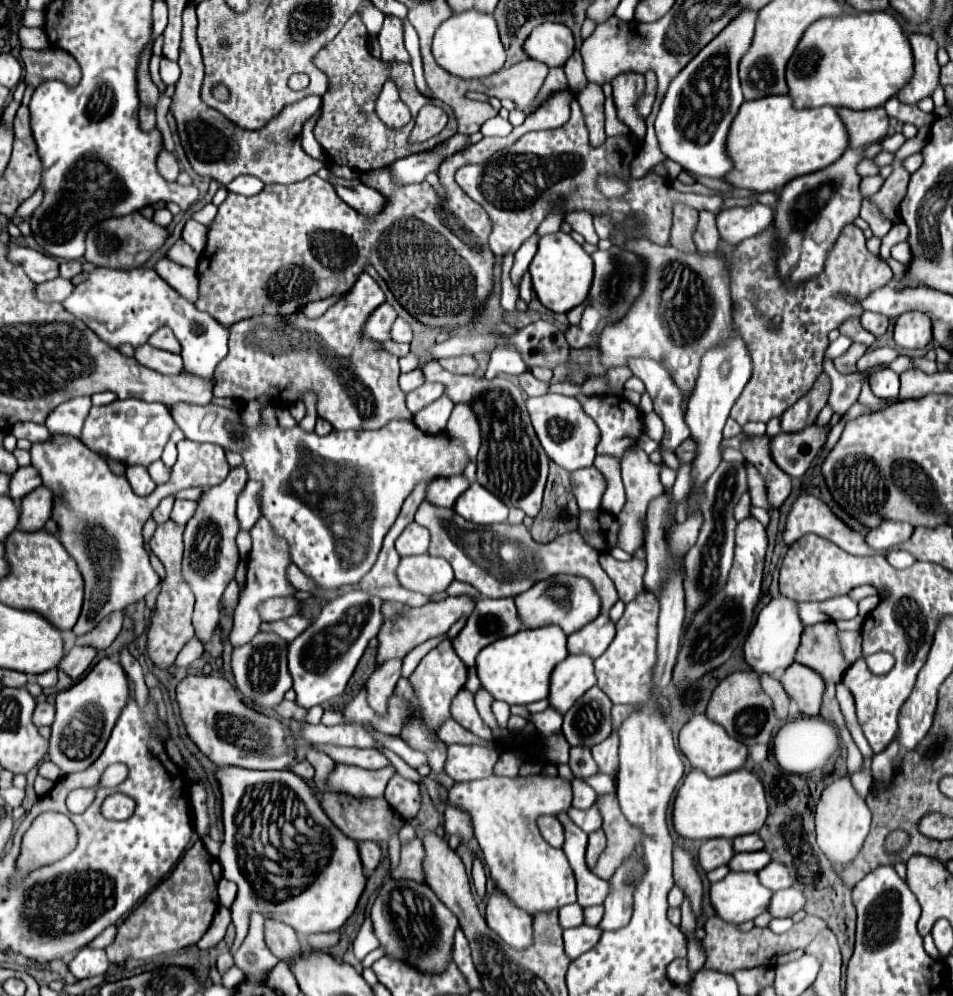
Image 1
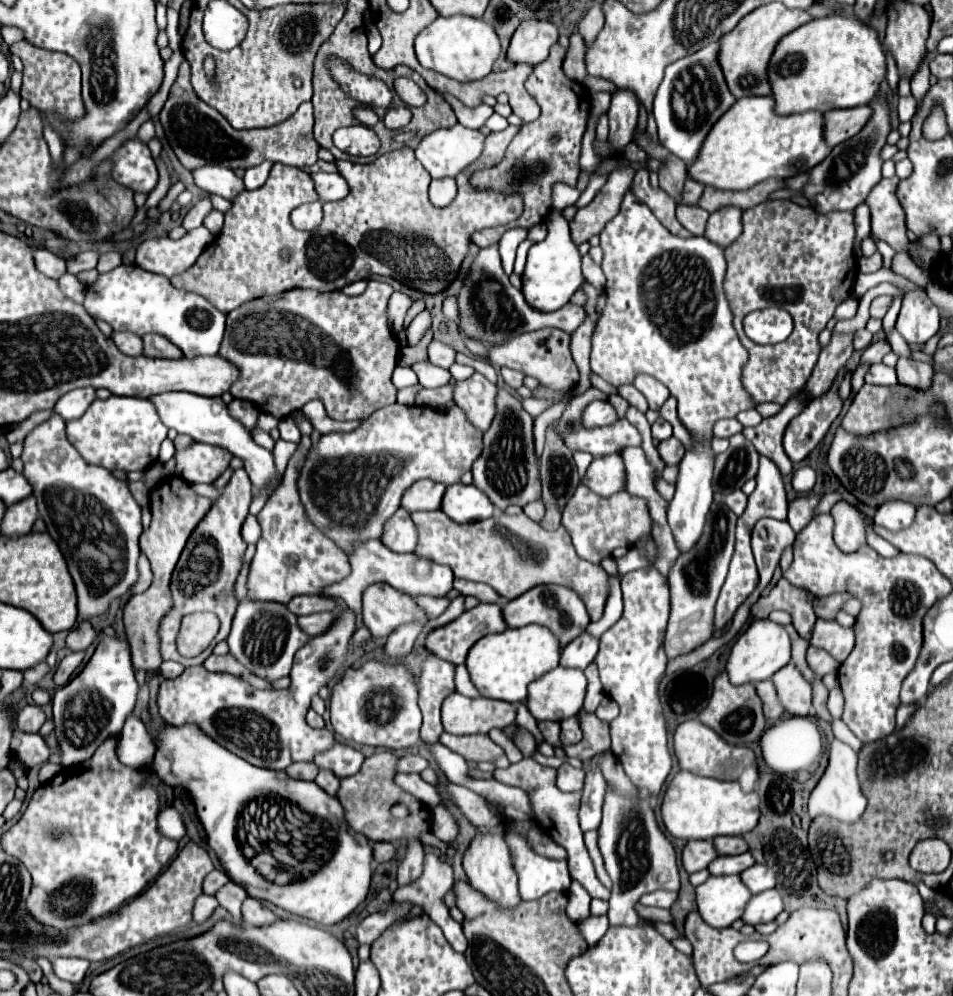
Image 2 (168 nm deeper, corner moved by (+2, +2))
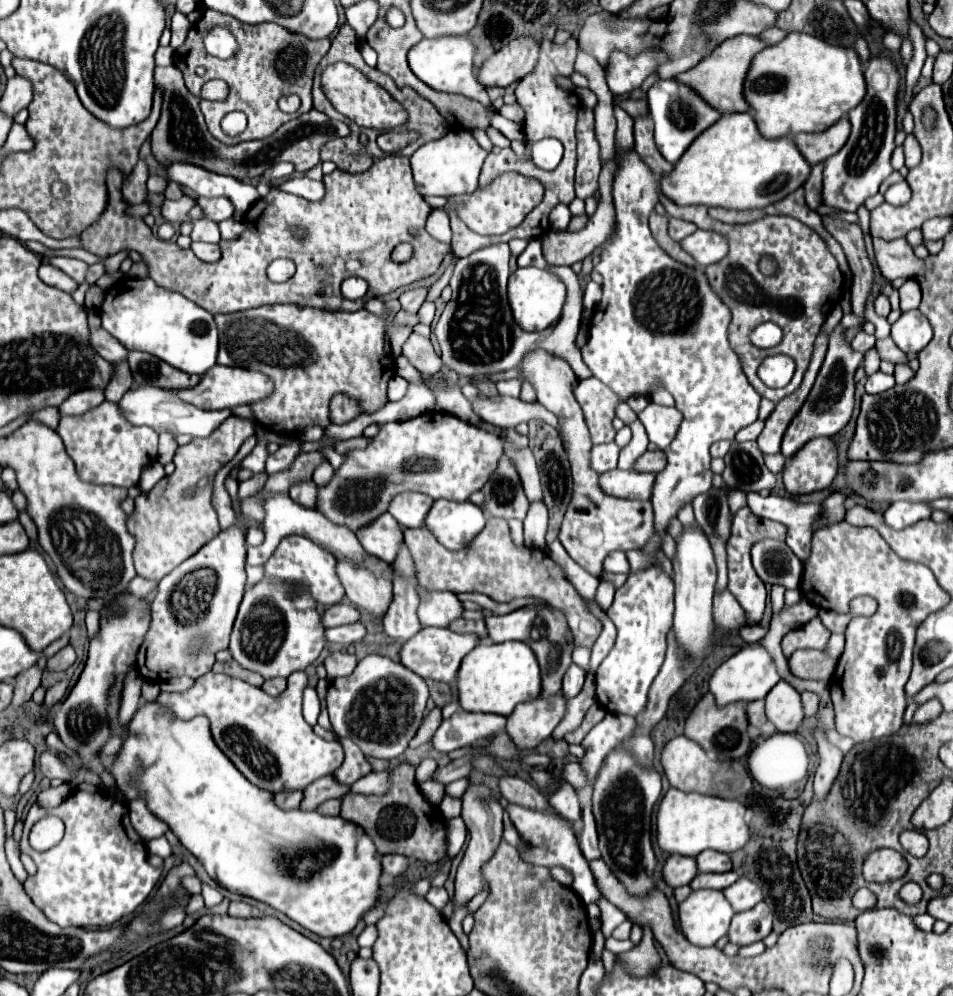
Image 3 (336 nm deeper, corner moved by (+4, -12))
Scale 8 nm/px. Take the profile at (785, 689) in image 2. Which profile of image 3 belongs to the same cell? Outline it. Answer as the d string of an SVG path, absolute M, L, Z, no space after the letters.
M780 680L766 696L766 716L778 732L796 732L804 720L798 690L786 680Z

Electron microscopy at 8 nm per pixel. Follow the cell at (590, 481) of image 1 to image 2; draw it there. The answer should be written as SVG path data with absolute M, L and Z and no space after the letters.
M610 454L606 458L592 460L582 482L590 486L590 490L594 490L596 494L610 496L626 486L624 476L626 476L626 470L624 470L622 456Z

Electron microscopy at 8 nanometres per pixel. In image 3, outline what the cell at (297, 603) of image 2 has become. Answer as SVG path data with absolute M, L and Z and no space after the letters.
M334 604L330 606L322 616L320 616L320 624L324 628L332 628L332 626L342 626L342 624L352 624L360 620L360 610L356 610L354 606L346 606L346 604Z

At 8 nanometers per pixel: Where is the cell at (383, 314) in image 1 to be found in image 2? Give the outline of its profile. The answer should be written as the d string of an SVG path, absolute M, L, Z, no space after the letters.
M394 292L394 294L392 294L390 306L388 306L388 318L390 318L390 328L392 328L394 332L400 330L404 318L406 318L406 312L408 312L408 308L412 306L412 302L414 302L414 300L412 300L408 294L404 294L404 292Z

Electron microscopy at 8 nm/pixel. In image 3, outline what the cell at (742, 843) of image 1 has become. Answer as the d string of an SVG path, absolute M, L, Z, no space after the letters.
M716 850L700 852L696 856L696 862L698 862L700 872L728 872L728 870L732 870L730 856L724 852L716 852Z

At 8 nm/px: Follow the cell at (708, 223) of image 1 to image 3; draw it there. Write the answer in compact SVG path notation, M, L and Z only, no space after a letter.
M670 218L670 228L668 228L670 236L680 242L684 240L684 236L690 236L692 232L696 232L696 224L692 222L684 222L684 220L678 220L678 218Z

